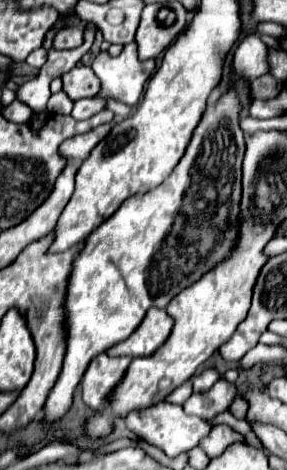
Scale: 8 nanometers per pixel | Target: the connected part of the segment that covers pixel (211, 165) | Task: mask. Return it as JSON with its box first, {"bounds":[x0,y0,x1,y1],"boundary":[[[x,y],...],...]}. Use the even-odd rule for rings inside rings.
{"bounds":[42,90,246,424],"boundary":[[[232,90],[210,102],[188,150],[168,180],[146,194],[124,200],[120,210],[84,240],[68,276],[64,296],[66,356],[44,404],[42,420],[46,424],[58,422],[72,408],[74,390],[94,356],[126,340],[140,326],[150,306],[166,308],[176,294],[234,252],[240,240],[242,158],[246,148],[238,114],[240,102]]]}

